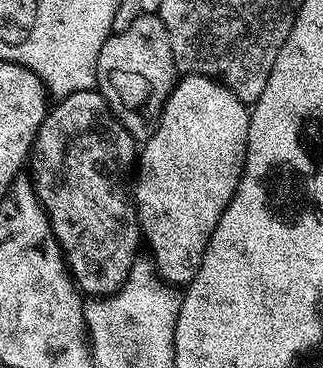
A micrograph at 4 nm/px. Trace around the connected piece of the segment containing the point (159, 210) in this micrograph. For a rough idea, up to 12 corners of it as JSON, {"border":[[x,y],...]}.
{"border":[[177,80],[134,177],[166,281],[187,286],[240,182],[250,109]]}

